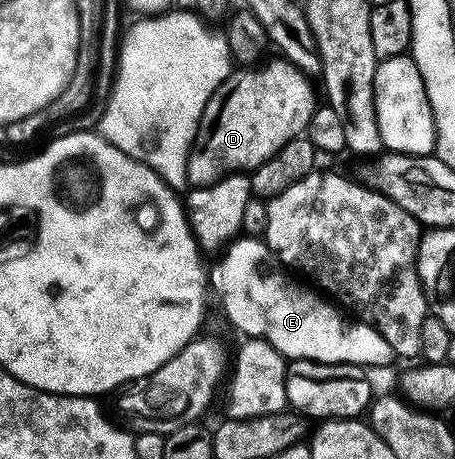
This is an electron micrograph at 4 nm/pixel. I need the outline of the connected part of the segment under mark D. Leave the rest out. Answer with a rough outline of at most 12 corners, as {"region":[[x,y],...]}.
{"region":[[282,56],[205,104],[192,187],[254,172],[306,131],[310,77]]}

